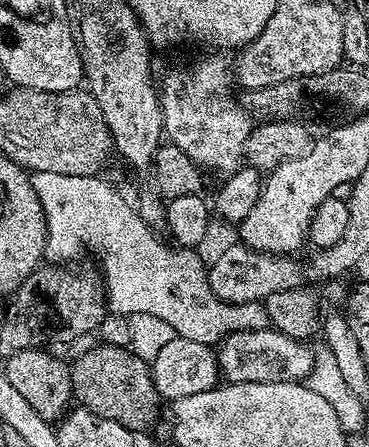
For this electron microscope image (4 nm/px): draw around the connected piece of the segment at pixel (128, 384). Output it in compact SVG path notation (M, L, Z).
M96 343L93 349L80 353L70 365L72 371L72 396L83 408L102 415L102 419L114 419L122 427L133 431L148 429L160 413L162 398L155 389L149 362L123 345Z

